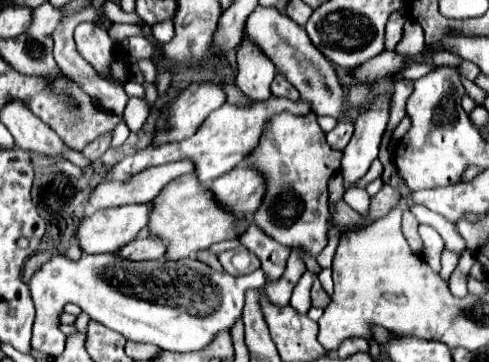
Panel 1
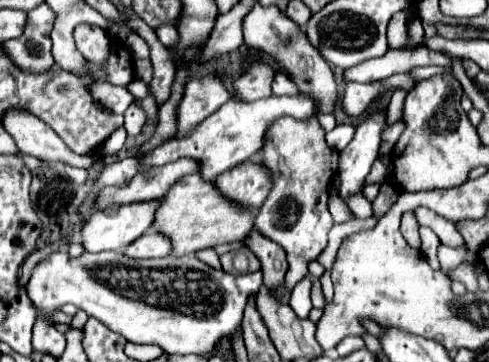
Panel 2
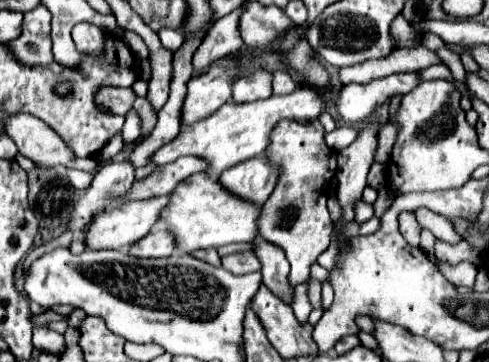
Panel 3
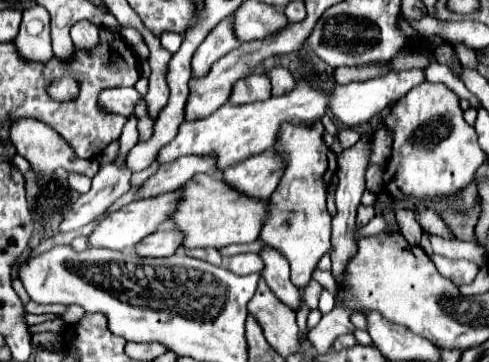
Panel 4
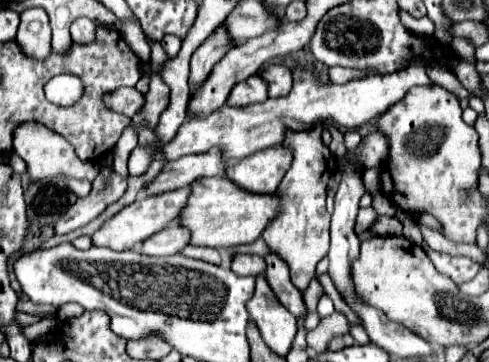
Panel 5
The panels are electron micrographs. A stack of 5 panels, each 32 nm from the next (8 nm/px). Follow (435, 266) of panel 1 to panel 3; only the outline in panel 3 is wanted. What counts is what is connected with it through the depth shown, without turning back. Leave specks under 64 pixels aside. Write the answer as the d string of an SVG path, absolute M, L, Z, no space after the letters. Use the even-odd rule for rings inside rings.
M422 230L422 242L420 242L420 248L426 252L426 256L432 260L432 262L436 262L436 258L434 258L434 236L428 232L428 230Z

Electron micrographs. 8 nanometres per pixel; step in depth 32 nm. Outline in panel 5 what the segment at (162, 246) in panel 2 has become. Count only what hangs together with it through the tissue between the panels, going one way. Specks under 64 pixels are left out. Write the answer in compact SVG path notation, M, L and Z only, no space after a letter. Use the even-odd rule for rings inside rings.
M173 220L164 230L160 230L158 234L150 236L144 242L142 252L148 256L172 256L178 254L184 246L188 246L188 240L190 240L188 228L184 228L178 220Z

